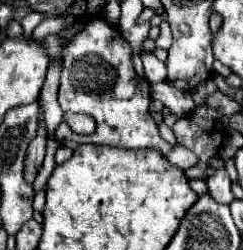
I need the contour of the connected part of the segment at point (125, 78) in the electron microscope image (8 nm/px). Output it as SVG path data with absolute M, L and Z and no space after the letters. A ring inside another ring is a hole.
M93 19L79 31L63 49L63 69L59 85L59 105L67 113L85 113L95 119L93 135L57 133L63 147L77 149L83 143L109 145L119 149L151 149L159 151L169 163L187 169L197 163L197 157L183 145L169 145L161 139L157 125L149 115L149 83L141 83L131 65L131 47L123 35L103 19Z

